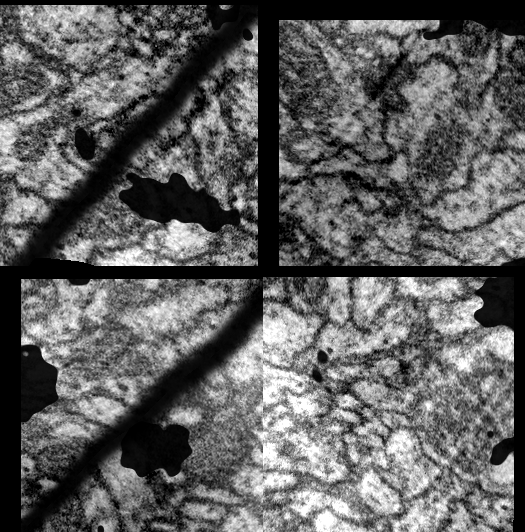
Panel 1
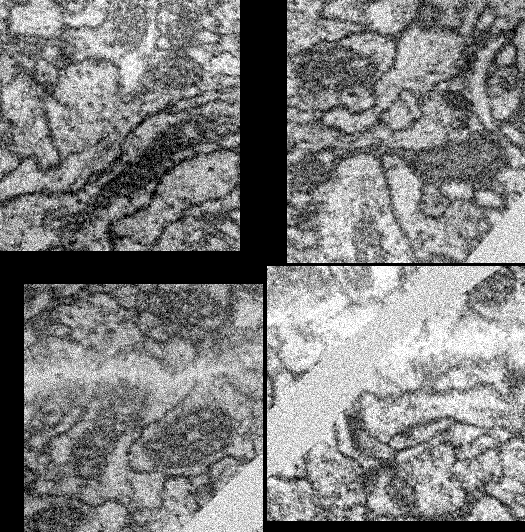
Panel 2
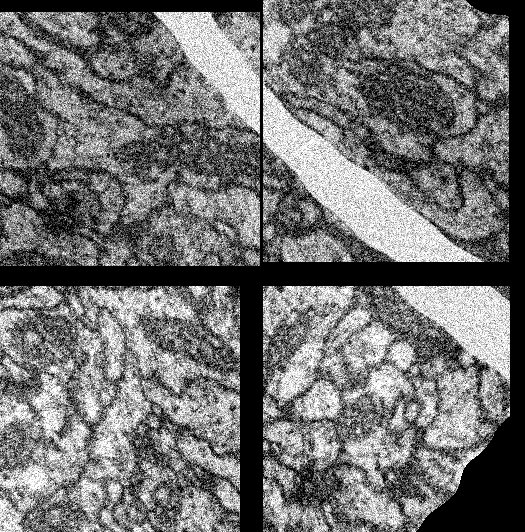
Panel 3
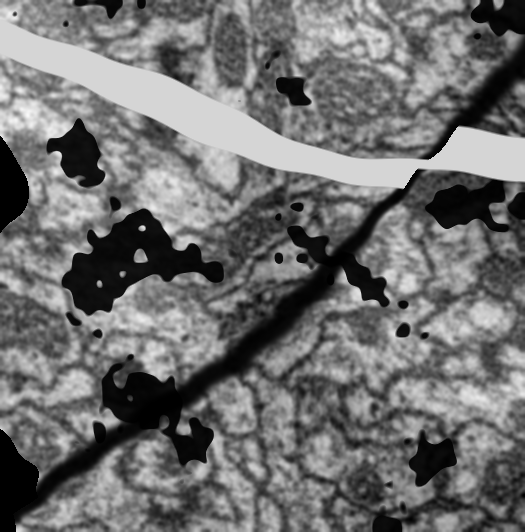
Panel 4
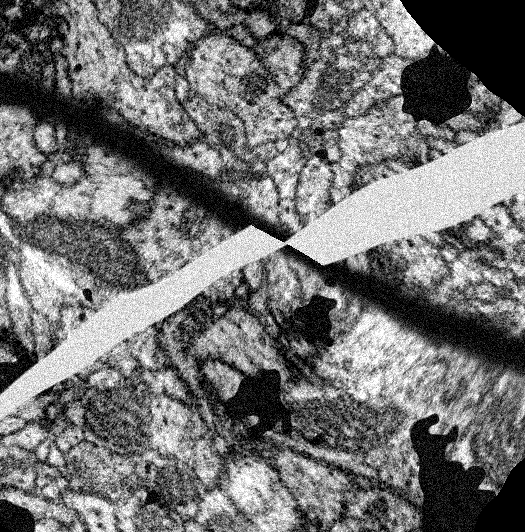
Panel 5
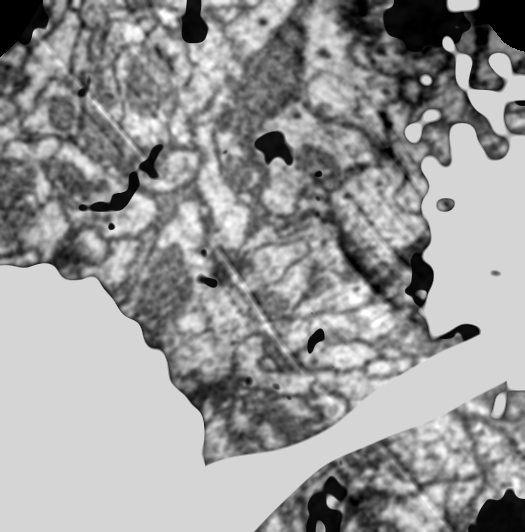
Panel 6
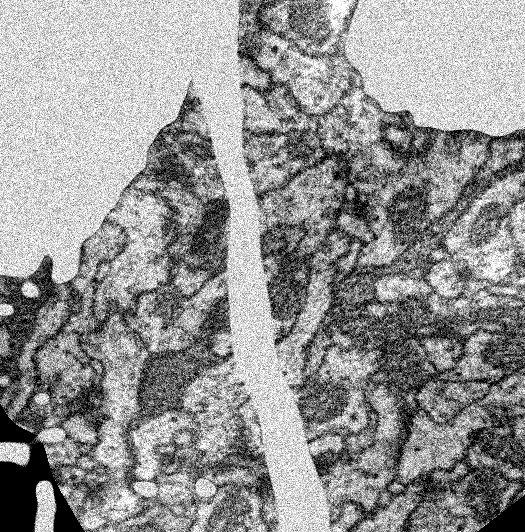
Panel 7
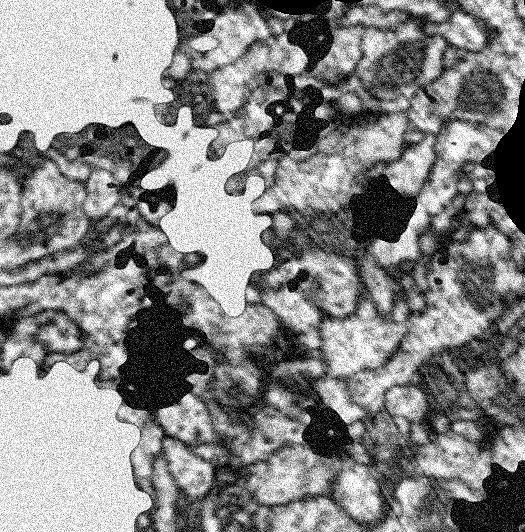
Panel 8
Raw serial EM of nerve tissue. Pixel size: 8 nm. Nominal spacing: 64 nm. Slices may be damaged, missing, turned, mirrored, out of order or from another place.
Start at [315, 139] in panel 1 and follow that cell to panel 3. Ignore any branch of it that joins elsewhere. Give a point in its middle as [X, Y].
[121, 66]

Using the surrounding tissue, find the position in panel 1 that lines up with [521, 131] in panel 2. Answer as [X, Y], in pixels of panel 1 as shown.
[259, 422]

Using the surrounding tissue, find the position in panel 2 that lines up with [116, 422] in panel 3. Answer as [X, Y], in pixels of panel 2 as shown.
[320, 460]

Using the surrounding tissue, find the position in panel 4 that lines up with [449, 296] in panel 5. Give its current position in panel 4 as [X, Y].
[129, 462]

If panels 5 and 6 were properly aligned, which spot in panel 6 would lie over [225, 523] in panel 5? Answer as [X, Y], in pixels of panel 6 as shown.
[79, 178]

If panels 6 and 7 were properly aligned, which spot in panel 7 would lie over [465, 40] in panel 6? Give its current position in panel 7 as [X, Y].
[21, 372]

